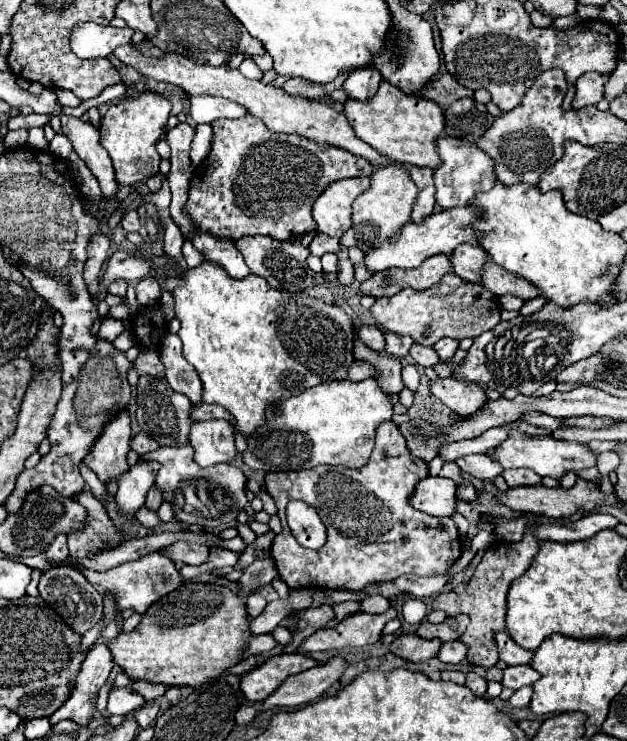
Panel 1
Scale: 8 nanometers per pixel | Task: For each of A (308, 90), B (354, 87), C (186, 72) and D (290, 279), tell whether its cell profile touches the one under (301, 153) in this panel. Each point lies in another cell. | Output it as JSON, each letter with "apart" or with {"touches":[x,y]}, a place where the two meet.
{"A":"apart","B":"apart","C":{"touches":[311,140]},"D":{"touches":[266,235]}}

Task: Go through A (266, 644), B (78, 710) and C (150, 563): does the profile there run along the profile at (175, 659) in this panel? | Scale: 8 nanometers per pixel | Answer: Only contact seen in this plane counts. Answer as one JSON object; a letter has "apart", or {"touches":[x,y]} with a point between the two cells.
{"A":{"touches":[248,643]},"B":{"touches":[110,651]},"C":{"touches":[161,597]}}

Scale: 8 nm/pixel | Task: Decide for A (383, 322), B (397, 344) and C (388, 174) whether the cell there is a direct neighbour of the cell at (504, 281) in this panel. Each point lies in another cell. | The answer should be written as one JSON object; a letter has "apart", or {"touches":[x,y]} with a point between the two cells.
{"A":{"touches":[489,290]},"B":"apart","C":"apart"}

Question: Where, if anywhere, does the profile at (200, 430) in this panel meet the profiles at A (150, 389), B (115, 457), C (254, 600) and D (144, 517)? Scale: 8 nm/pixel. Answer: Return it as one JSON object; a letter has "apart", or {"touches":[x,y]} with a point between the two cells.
{"A":{"touches":[189,433]},"B":"apart","C":"apart","D":"apart"}

